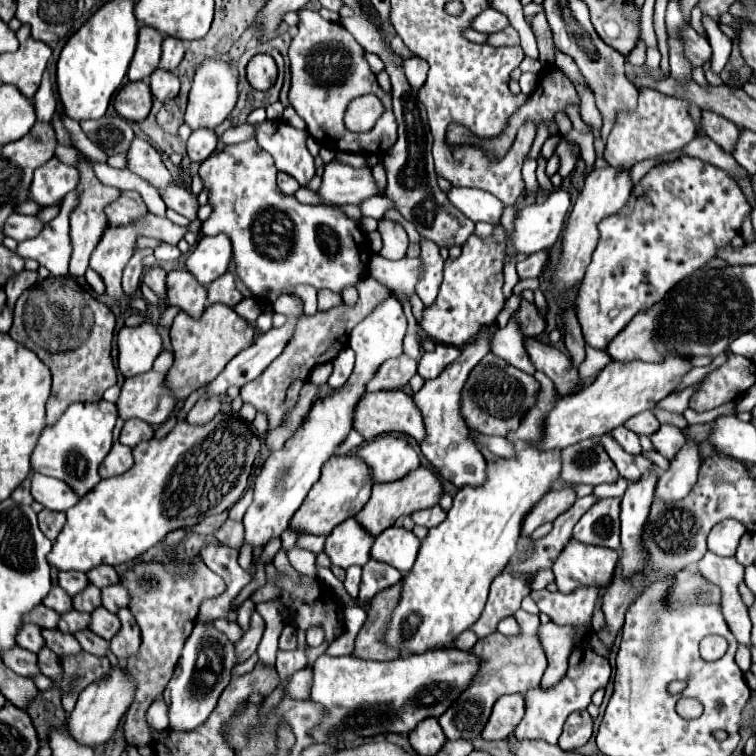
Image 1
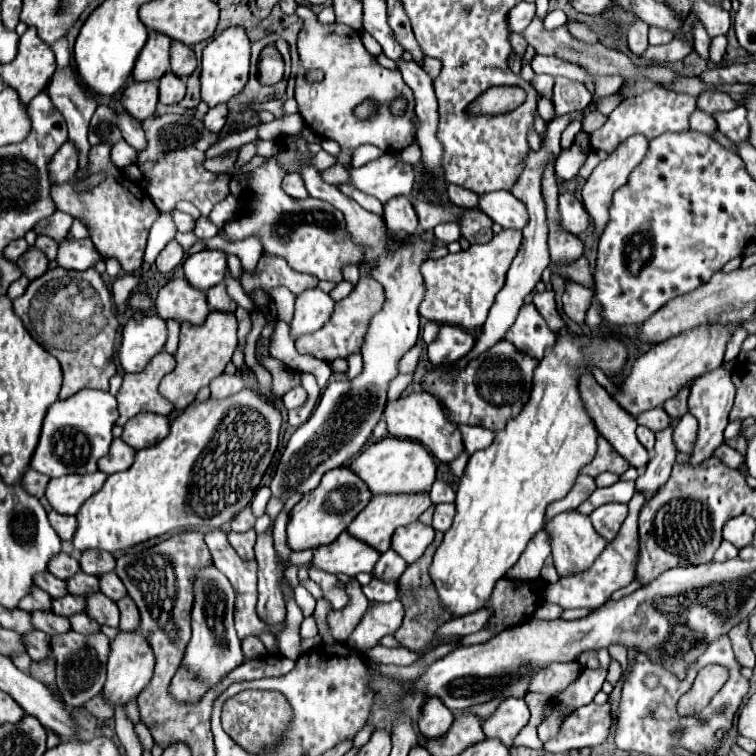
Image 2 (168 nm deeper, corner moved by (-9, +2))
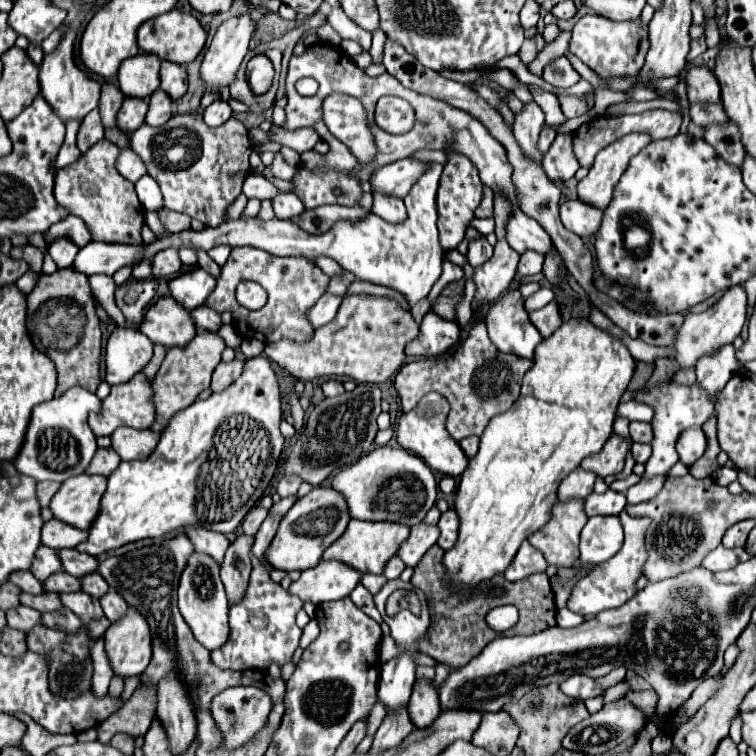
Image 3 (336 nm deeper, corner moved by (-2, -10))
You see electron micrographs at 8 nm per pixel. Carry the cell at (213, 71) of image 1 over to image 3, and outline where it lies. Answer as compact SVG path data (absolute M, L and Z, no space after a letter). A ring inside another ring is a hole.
M251 14L233 16L217 28L201 64L201 78L205 80L207 90L219 92L233 82L235 72L247 54L253 32L255 20Z

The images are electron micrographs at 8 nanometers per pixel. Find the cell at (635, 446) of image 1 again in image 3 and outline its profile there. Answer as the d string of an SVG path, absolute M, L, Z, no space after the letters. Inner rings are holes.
M631 444L631 454L635 462L647 462L651 456L651 446L649 444Z

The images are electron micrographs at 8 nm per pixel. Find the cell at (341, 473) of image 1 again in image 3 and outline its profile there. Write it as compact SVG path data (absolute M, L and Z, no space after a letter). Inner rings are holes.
M313 488L307 496L299 498L281 520L279 530L265 552L267 564L283 572L313 568L321 560L321 554L345 532L349 520L345 498L339 492L333 492L333 488Z

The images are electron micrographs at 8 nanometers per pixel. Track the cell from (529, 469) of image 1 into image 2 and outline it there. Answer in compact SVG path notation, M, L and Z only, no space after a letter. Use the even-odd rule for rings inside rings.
M560 336L552 352L534 370L532 394L524 410L516 420L508 422L504 432L496 432L496 440L486 450L478 450L470 456L464 476L460 478L456 494L456 514L450 530L444 534L442 544L434 554L434 562L428 570L434 580L436 592L440 596L442 608L452 618L462 618L466 614L478 612L486 606L492 596L494 584L506 574L508 568L516 564L528 542L544 528L546 506L554 500L566 496L578 478L578 472L592 460L596 452L598 432L592 428L592 420L584 412L578 396L578 376L588 364L604 370L606 376L620 374L626 360L626 348L616 338L580 338L580 336Z

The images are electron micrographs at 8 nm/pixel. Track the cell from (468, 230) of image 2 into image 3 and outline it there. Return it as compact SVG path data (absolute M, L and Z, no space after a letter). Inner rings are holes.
M475 238L471 240L469 244L469 252L467 252L467 258L469 258L469 264L471 266L481 266L485 264L493 254L493 246L485 240L485 238Z

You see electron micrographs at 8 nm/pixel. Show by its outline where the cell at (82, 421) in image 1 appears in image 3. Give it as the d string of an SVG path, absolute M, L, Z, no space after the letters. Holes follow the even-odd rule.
M81 386L69 388L65 396L37 404L33 408L21 450L15 456L17 460L13 460L15 468L25 476L33 476L37 482L41 480L65 482L69 476L83 474L97 450L95 434L87 424L87 416L89 412L97 412L99 408L101 400Z

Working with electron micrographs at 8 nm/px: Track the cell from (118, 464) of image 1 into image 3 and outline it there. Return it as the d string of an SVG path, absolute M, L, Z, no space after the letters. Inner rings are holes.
M97 448L91 464L87 466L87 474L101 474L101 476L109 476L117 466L119 466L121 458L117 456L117 452L113 448Z

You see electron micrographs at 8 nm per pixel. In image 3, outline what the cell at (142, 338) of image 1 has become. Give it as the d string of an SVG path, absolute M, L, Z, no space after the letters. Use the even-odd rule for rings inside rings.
M115 328L105 346L105 382L129 382L153 356L153 342L131 328Z

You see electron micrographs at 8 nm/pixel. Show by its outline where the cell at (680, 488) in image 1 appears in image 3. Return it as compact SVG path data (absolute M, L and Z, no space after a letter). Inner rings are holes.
M733 344L721 346L711 356L701 356L701 360L697 360L695 368L697 368L697 384L701 388L705 388L709 392L709 396L715 400L715 394L739 370L739 362L735 358Z

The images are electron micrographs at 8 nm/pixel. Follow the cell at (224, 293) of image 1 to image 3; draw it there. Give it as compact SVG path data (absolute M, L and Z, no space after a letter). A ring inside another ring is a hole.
M201 306L201 308L195 308L191 312L191 318L197 326L197 330L207 330L207 332L217 332L219 326L221 326L221 316L217 312L213 312L209 306Z

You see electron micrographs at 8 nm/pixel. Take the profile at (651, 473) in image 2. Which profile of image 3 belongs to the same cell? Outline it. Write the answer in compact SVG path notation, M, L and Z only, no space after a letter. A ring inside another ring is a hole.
M673 380L669 382L661 382L653 388L647 390L639 390L633 394L633 400L643 402L647 406L651 406L655 410L655 416L651 420L651 428L653 428L653 440L651 440L651 448L653 454L645 464L645 474L643 478L649 476L657 476L657 474L667 474L669 468L679 460L677 452L675 452L675 444L677 438L681 436L683 430L693 428L693 426L703 426L703 422L713 416L713 400L709 400L709 396L705 394L703 388L699 388L699 384L691 384L691 386L679 386Z

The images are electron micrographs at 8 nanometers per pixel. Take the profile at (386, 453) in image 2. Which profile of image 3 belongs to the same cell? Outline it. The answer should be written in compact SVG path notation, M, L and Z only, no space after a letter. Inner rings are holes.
M381 446L365 454L355 464L339 470L331 488L345 496L349 516L367 522L397 522L405 526L421 524L425 514L437 502L437 482L433 470L415 454L405 452L401 446Z

